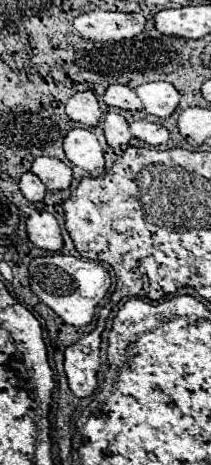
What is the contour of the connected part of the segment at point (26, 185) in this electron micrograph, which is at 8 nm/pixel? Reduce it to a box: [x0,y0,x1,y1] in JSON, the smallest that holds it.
[19,172,47,204]

